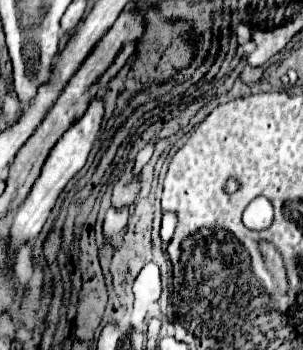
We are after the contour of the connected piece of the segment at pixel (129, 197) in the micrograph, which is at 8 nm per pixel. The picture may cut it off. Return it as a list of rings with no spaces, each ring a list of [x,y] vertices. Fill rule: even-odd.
[[[134,160],[128,162],[128,166],[124,168],[122,178],[118,180],[118,184],[114,186],[112,192],[112,208],[116,208],[118,212],[124,208],[134,206],[138,194],[140,194],[140,174],[134,174]]]

